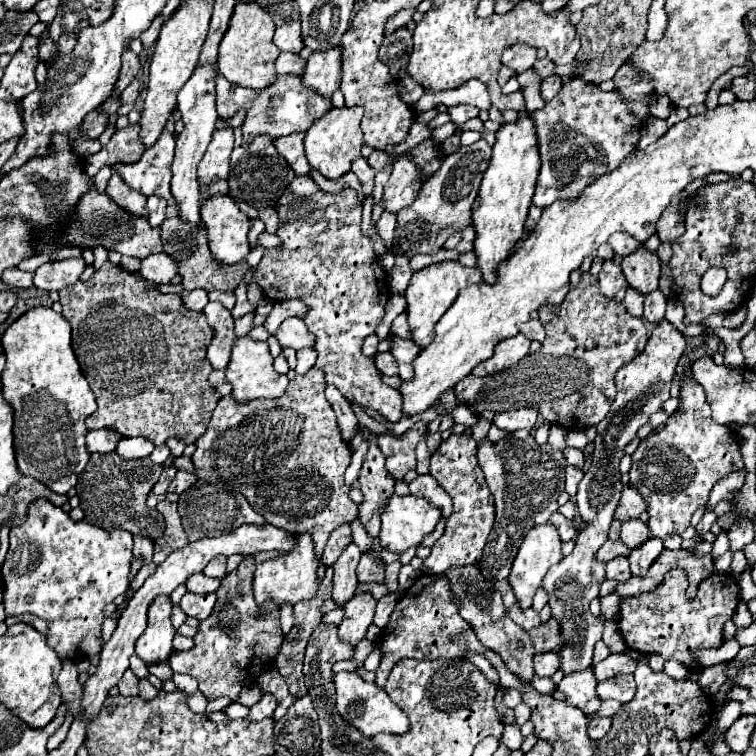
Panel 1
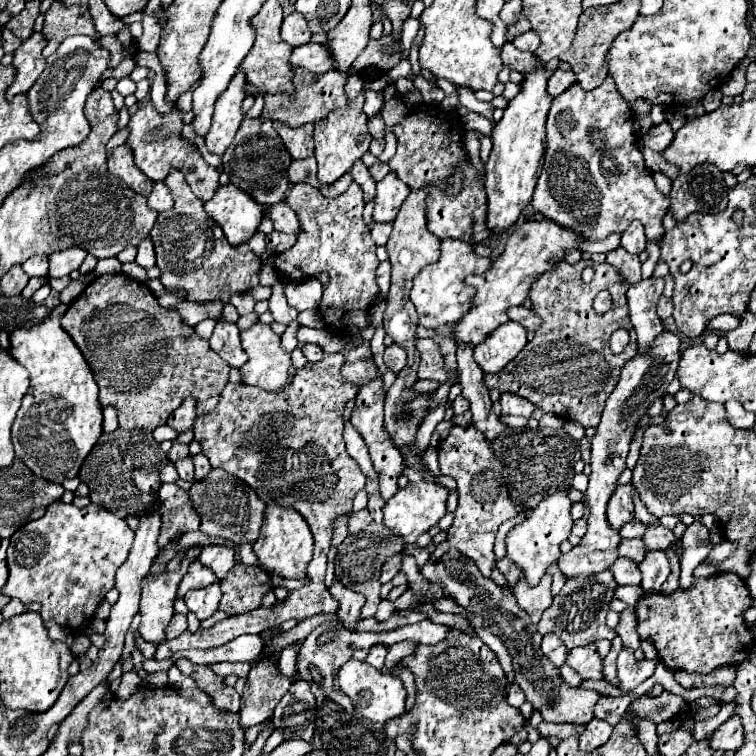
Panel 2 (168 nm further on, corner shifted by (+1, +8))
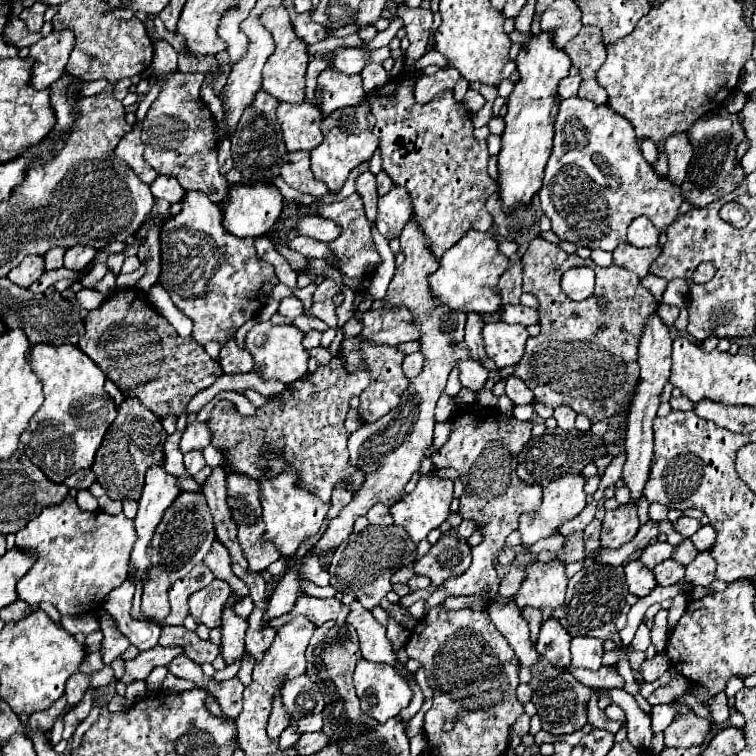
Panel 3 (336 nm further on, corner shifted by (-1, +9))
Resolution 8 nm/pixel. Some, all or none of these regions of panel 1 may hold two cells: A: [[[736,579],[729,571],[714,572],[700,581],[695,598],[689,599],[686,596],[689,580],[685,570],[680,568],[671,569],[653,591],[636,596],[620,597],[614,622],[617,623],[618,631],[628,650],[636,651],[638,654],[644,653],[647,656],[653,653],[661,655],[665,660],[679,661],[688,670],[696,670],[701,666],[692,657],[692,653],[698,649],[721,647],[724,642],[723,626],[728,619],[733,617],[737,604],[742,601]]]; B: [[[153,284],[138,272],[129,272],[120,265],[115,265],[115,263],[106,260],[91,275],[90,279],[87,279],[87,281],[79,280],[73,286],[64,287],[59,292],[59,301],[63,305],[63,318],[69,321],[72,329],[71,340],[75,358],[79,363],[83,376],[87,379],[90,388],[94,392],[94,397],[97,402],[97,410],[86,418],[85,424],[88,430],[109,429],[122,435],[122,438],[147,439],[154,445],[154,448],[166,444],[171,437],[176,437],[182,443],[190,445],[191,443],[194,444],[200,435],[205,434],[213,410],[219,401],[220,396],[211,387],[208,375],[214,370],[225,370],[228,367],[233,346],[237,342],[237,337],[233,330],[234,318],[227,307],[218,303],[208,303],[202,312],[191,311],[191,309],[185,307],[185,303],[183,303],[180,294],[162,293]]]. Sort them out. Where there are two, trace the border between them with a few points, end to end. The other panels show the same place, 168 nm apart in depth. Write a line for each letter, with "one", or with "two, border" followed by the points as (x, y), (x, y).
A: one
B: two, border (201, 312), (205, 315), (212, 331), (212, 337), (206, 347), (206, 358), (214, 369)

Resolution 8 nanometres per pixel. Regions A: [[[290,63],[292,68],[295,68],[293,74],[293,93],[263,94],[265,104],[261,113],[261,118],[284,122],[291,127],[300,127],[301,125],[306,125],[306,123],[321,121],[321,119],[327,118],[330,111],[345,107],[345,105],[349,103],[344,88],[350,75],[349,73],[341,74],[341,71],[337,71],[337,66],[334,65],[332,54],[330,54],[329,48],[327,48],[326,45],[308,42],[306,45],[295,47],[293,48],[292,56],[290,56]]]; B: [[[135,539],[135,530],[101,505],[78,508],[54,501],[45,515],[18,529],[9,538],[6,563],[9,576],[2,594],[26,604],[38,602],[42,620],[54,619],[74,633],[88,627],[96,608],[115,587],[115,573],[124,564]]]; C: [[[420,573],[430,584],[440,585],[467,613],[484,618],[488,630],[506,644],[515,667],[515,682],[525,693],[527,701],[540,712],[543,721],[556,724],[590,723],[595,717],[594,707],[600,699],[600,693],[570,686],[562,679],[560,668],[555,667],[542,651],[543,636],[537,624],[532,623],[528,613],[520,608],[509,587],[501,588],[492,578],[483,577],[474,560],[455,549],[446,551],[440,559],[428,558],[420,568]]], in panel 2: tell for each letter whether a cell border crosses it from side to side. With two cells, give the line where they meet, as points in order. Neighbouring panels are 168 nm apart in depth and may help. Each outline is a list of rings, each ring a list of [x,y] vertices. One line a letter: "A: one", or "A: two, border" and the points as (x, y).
A: two, border (295, 68), (302, 67), (317, 73), (323, 73), (331, 69), (336, 70)
B: one
C: one

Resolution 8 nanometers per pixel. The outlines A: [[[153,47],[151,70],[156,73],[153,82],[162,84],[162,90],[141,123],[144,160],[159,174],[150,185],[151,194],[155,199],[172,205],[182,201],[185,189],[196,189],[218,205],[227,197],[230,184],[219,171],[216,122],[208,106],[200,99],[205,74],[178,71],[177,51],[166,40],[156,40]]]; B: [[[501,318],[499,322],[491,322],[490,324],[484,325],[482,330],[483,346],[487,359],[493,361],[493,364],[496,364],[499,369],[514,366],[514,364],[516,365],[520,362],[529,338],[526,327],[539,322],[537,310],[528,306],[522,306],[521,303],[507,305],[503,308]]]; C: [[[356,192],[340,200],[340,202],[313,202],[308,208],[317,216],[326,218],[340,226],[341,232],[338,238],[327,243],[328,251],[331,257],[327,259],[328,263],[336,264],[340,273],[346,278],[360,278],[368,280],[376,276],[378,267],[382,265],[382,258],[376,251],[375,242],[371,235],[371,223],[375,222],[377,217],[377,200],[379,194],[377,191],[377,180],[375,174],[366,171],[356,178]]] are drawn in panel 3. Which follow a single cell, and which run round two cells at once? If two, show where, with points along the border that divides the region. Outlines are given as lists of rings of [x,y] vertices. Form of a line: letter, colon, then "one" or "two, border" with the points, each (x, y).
A: two, border (159, 175), (172, 175), (184, 189)
B: two, border (501, 320), (507, 323), (521, 323), (527, 326)
C: two, border (355, 193), (361, 198), (362, 208), (370, 223)

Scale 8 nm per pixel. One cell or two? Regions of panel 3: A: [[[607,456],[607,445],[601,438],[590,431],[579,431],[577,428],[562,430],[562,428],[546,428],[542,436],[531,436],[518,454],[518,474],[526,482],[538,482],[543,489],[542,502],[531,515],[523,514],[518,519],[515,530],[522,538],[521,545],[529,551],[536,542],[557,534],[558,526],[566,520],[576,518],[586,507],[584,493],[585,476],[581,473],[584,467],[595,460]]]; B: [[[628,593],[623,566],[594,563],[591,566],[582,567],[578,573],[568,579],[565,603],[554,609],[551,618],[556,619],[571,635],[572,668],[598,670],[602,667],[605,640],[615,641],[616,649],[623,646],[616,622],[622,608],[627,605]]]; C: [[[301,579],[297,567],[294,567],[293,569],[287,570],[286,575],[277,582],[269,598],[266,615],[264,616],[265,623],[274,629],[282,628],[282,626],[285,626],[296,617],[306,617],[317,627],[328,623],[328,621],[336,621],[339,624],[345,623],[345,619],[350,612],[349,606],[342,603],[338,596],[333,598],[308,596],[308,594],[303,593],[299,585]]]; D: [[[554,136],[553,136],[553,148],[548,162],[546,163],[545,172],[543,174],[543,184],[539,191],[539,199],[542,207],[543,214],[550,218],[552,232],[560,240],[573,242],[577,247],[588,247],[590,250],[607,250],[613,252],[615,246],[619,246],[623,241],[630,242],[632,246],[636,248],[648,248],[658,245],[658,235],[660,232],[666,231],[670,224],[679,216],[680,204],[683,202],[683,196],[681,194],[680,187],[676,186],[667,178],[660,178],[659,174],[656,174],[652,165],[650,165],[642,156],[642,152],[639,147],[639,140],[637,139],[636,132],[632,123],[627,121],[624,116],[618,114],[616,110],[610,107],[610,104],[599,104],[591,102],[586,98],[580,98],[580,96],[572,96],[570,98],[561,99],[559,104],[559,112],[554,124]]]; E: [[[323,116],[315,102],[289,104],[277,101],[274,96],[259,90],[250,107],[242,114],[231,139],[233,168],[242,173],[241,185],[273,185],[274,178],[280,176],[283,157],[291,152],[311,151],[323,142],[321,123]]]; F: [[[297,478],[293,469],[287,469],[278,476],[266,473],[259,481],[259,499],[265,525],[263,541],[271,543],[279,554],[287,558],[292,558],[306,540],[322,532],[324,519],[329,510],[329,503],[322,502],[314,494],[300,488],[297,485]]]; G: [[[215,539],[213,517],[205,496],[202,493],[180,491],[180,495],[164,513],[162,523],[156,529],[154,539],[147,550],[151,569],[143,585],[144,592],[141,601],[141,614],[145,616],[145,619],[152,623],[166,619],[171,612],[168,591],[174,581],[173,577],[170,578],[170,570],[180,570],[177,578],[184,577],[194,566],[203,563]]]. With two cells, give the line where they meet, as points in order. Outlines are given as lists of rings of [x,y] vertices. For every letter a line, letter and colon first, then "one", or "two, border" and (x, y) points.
A: two, border (580, 473), (562, 475), (550, 481), (542, 488)
B: two, border (571, 637), (593, 636), (602, 641)
C: two, border (302, 592), (288, 611), (273, 617), (269, 624)
D: two, border (659, 232), (645, 215), (640, 215), (627, 226), (627, 240)
E: two, border (279, 104), (276, 107), (276, 119), (287, 152)
F: one
G: one

